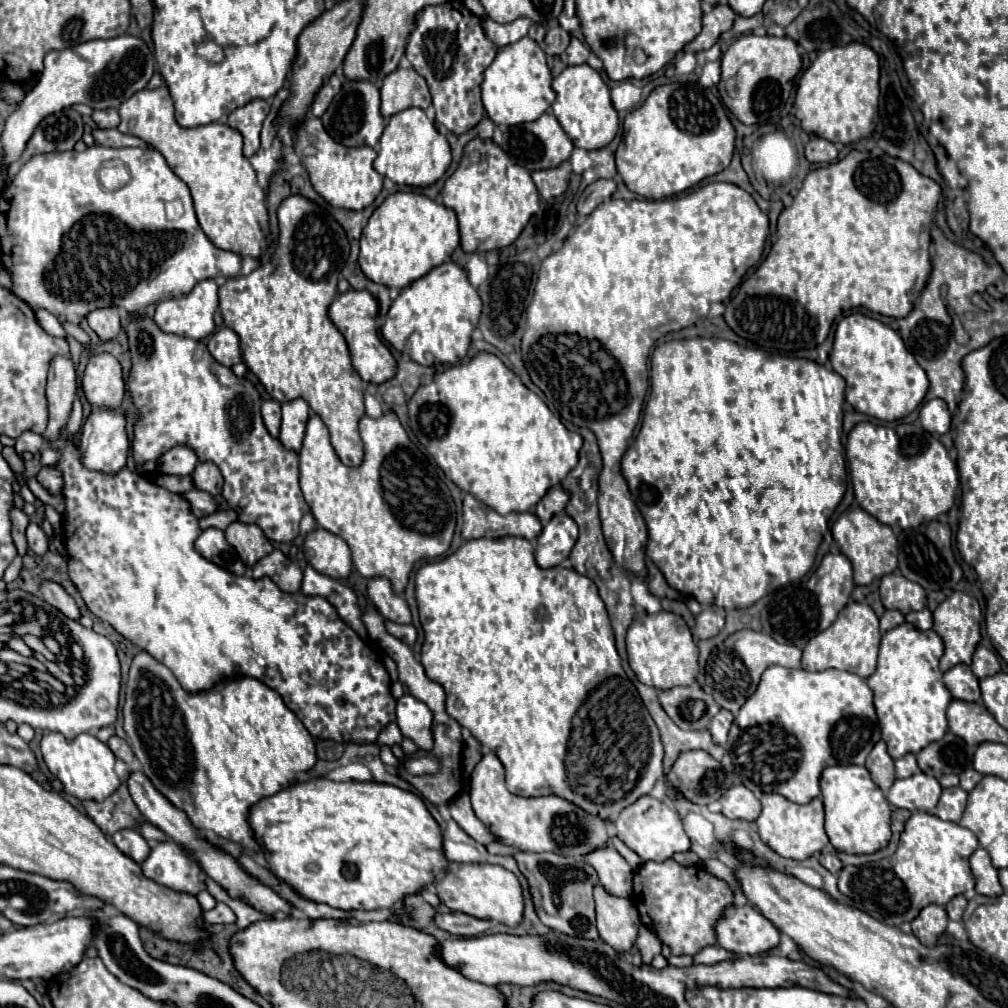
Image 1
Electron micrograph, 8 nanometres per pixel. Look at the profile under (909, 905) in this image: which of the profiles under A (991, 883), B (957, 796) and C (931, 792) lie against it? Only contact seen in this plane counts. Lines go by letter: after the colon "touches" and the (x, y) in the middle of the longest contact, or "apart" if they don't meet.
A: touches (971, 869)
B: touches (944, 819)
C: touches (923, 811)

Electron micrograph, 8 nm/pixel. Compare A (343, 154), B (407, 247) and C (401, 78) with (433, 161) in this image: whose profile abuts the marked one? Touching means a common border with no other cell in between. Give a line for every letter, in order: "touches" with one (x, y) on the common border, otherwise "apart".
A: touches (375, 168)
B: touches (409, 188)
C: touches (406, 109)

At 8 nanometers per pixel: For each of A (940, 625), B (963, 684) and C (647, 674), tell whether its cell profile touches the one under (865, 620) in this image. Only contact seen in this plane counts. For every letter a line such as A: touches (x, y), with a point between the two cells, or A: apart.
A: apart
B: apart
C: apart

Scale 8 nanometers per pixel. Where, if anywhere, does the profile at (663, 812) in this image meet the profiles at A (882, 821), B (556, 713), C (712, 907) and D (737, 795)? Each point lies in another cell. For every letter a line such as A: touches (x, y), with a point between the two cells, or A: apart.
A: apart
B: touches (626, 807)
C: touches (657, 861)
D: apart

